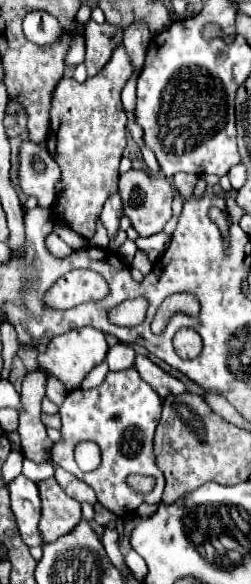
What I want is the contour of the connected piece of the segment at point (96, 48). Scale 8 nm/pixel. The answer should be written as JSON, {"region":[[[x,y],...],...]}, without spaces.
{"region":[[[89,21],[85,25],[85,65],[89,75],[97,75],[109,61],[113,49],[121,43],[123,39],[123,27],[103,23],[97,25],[95,21]]]}

